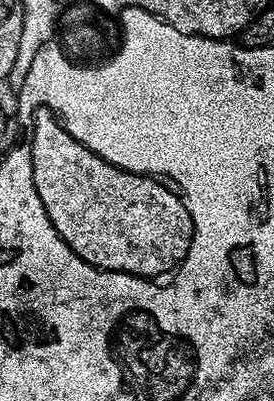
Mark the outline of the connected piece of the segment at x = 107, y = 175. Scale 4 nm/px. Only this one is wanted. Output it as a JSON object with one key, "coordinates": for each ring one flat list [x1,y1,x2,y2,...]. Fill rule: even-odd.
{"coordinates":[[38,121,38,133,34,133,34,177,38,177,38,193,42,193,46,209,50,209,50,217,58,221,62,237,82,257,90,257,98,265,110,265,110,269,158,273,158,269,170,269,186,253,186,237,190,237,186,209,166,189,158,189,154,181,126,177,126,173,102,165,82,145,74,145,54,121]]}

